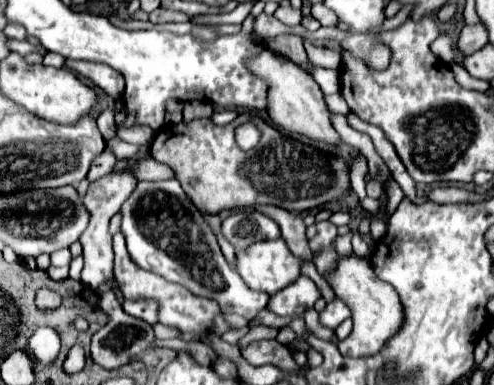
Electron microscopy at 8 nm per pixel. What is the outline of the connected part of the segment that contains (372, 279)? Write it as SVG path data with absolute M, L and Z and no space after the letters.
M341 258L337 270L329 274L327 282L339 298L345 298L345 302L349 302L349 308L353 310L353 332L349 334L349 338L339 342L339 352L343 356L375 356L403 328L405 312L397 292L387 282L377 280L371 264L365 258Z

